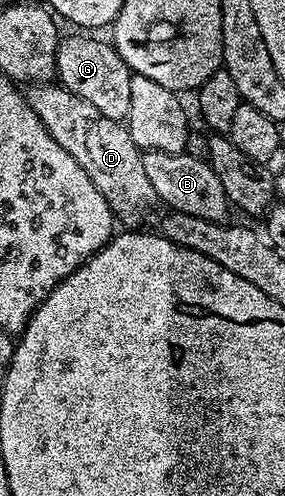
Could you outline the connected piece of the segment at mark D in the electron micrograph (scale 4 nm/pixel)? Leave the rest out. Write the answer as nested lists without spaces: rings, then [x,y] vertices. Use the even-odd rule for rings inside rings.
[[[55,82],[28,87],[25,95],[29,106],[41,118],[45,130],[53,134],[53,142],[65,150],[93,178],[93,186],[101,190],[105,202],[109,202],[116,221],[124,229],[135,230],[157,204],[157,197],[149,177],[145,175],[143,152],[133,142],[126,123],[105,118],[97,106],[77,98],[69,89]]]

